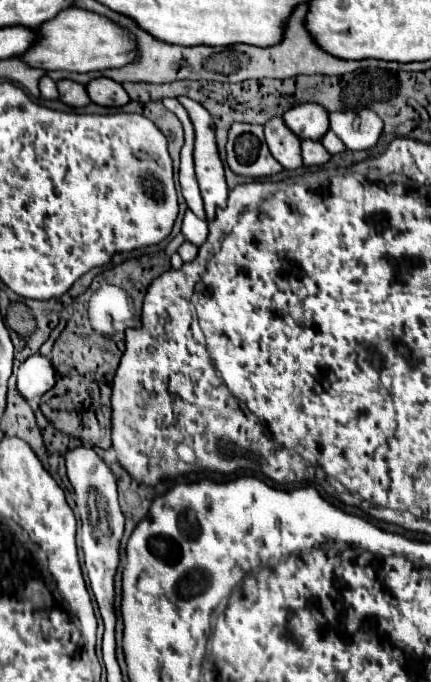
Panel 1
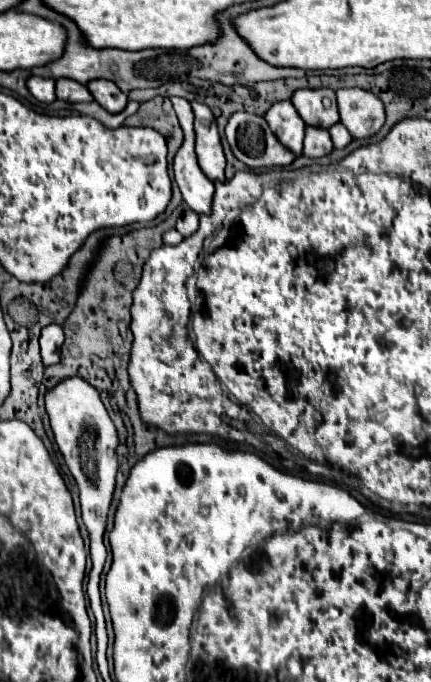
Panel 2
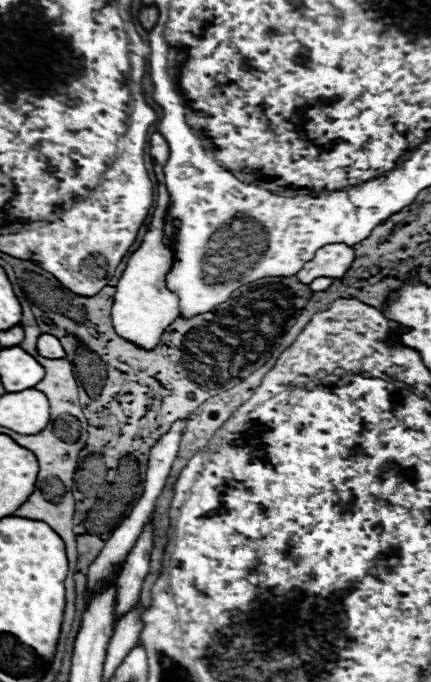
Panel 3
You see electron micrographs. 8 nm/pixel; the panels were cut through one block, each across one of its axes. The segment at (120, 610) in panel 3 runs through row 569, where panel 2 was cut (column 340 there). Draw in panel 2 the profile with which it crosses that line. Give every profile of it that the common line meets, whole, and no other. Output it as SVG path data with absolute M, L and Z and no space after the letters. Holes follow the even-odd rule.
M338 122L330 128L330 134L332 134L332 142L334 142L334 148L346 148L350 142L352 142L352 136L350 132Z

